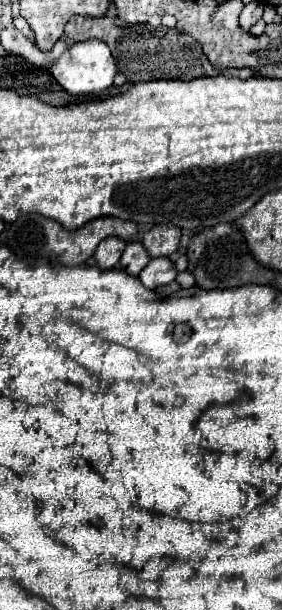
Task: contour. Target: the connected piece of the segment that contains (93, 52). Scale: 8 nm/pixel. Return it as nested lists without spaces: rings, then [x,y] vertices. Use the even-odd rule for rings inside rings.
[[[102,40],[74,42],[66,48],[66,52],[60,56],[60,60],[54,62],[52,76],[70,94],[100,94],[114,84],[116,62],[112,58],[110,48]]]

